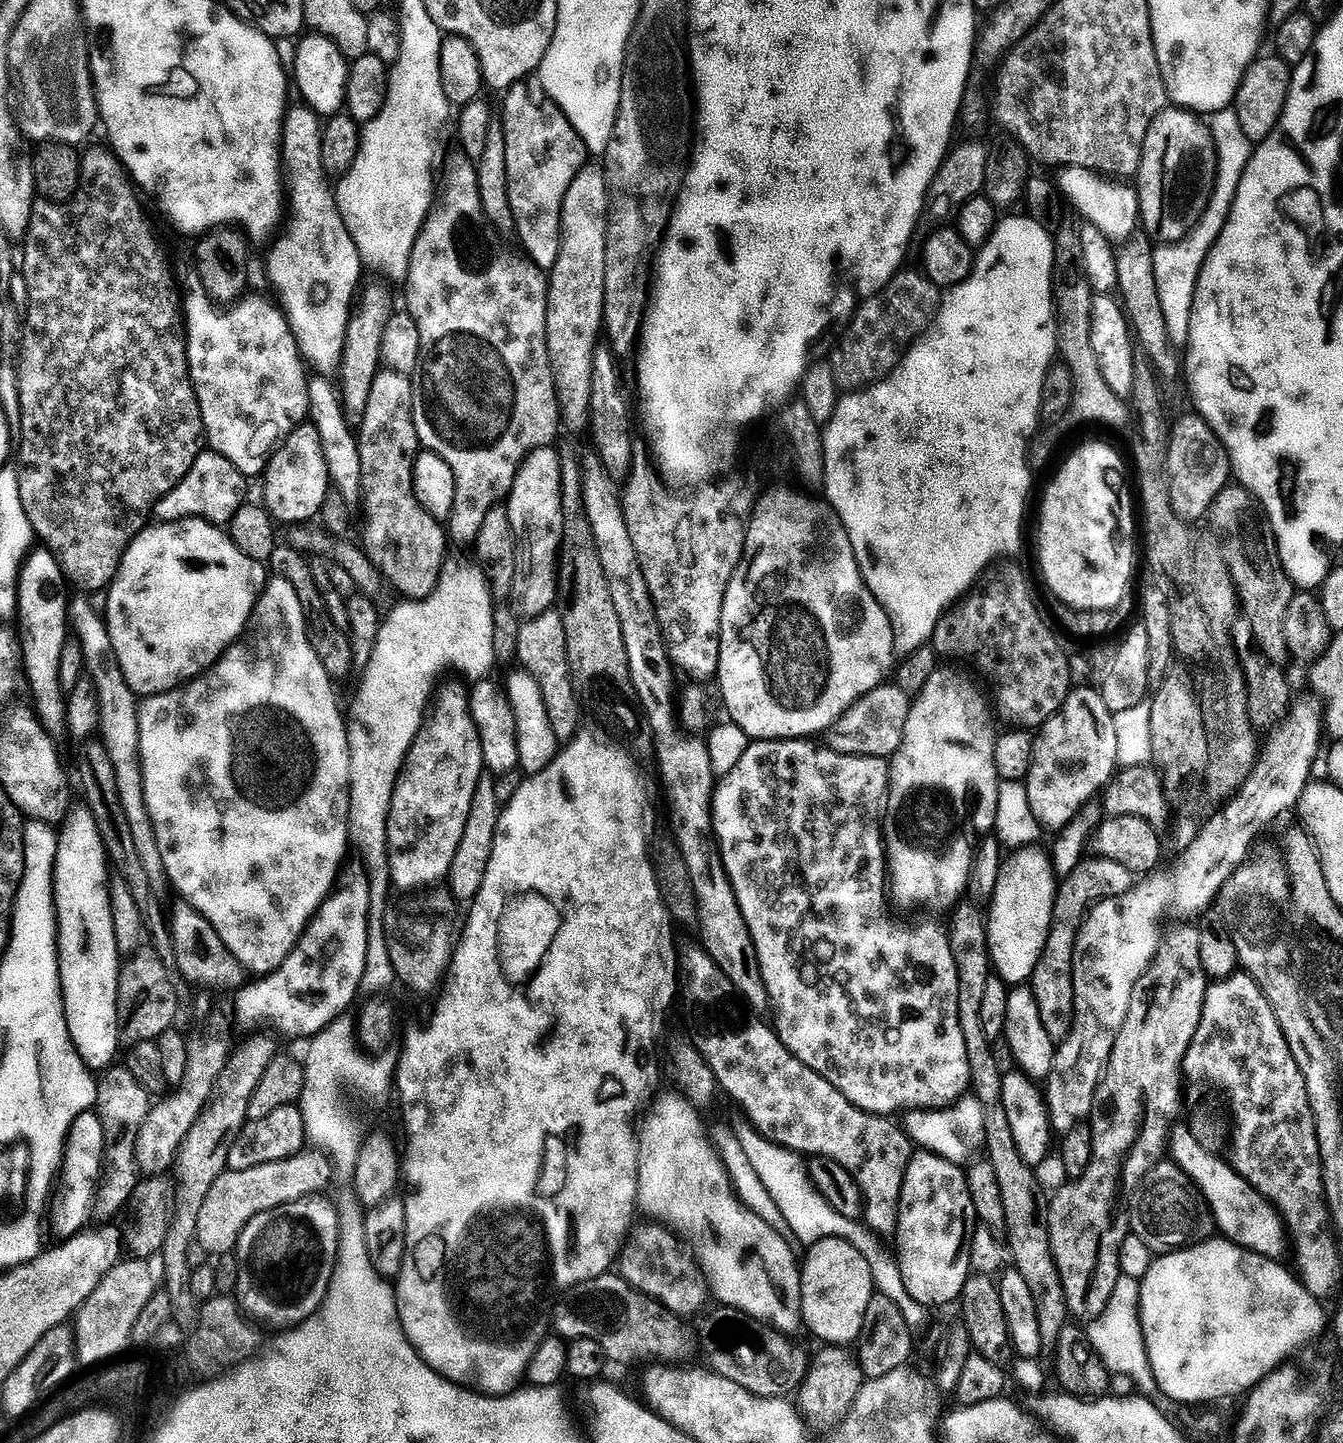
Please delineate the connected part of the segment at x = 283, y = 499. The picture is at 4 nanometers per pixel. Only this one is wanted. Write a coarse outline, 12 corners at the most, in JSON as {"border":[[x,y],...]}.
{"border":[[297,423],[267,461],[262,504],[304,526],[330,489],[315,423]]}

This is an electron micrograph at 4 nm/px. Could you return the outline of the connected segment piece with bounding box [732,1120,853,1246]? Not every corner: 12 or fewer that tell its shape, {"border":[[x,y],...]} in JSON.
{"border":[[747,1121],[732,1129],[797,1241],[852,1226],[810,1181],[799,1153]]}

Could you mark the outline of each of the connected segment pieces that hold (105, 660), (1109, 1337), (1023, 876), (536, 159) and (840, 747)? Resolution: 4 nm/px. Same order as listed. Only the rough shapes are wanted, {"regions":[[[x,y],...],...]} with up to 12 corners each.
{"regions":[[[87,595],[67,605],[99,696],[99,733],[140,736],[138,697]],[[1122,1276],[1087,1339],[1109,1373],[1161,1413],[1140,1324],[1139,1281]],[[1027,846],[1001,863],[988,950],[1027,983],[1055,916],[1051,857]],[[543,103],[502,108],[508,205],[551,269],[579,134]],[[883,684],[844,713],[838,753],[890,758],[912,698]]]}

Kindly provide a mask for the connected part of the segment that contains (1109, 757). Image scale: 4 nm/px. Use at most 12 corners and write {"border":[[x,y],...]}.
{"border":[[1073,687],[1035,737],[1026,789],[1065,828],[1114,775],[1095,687]]}

